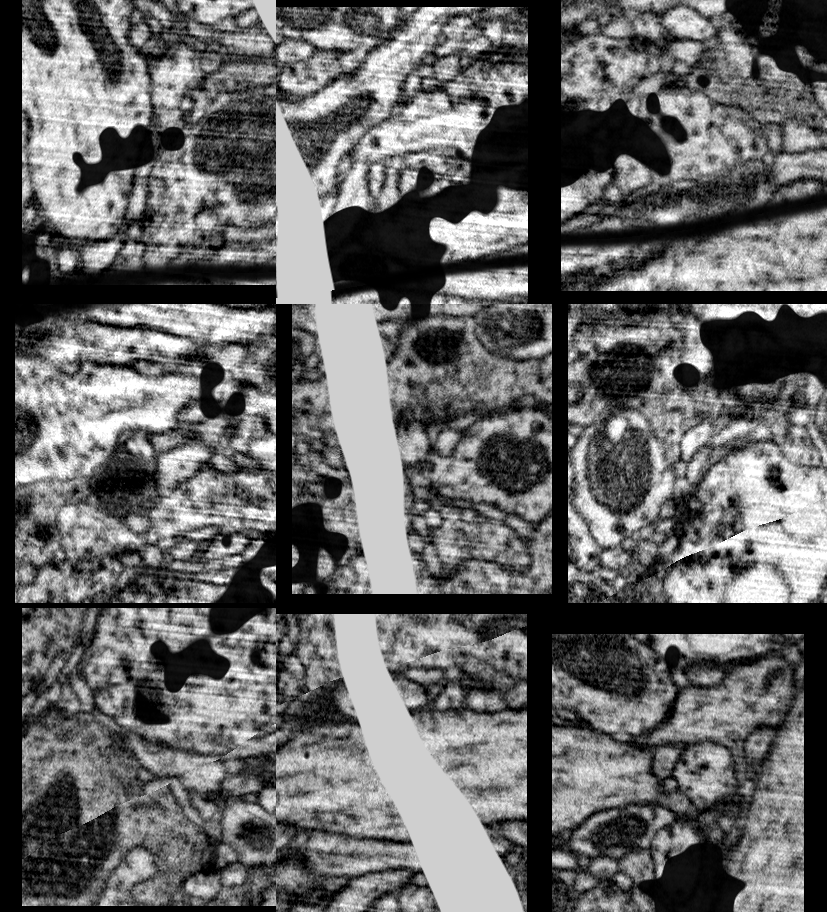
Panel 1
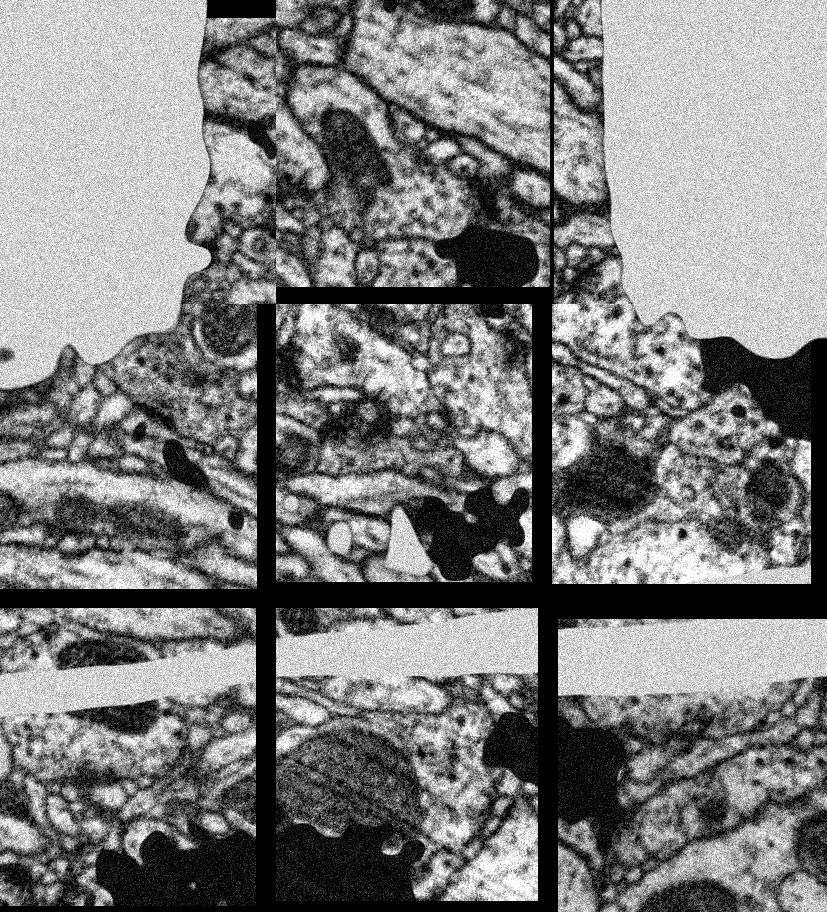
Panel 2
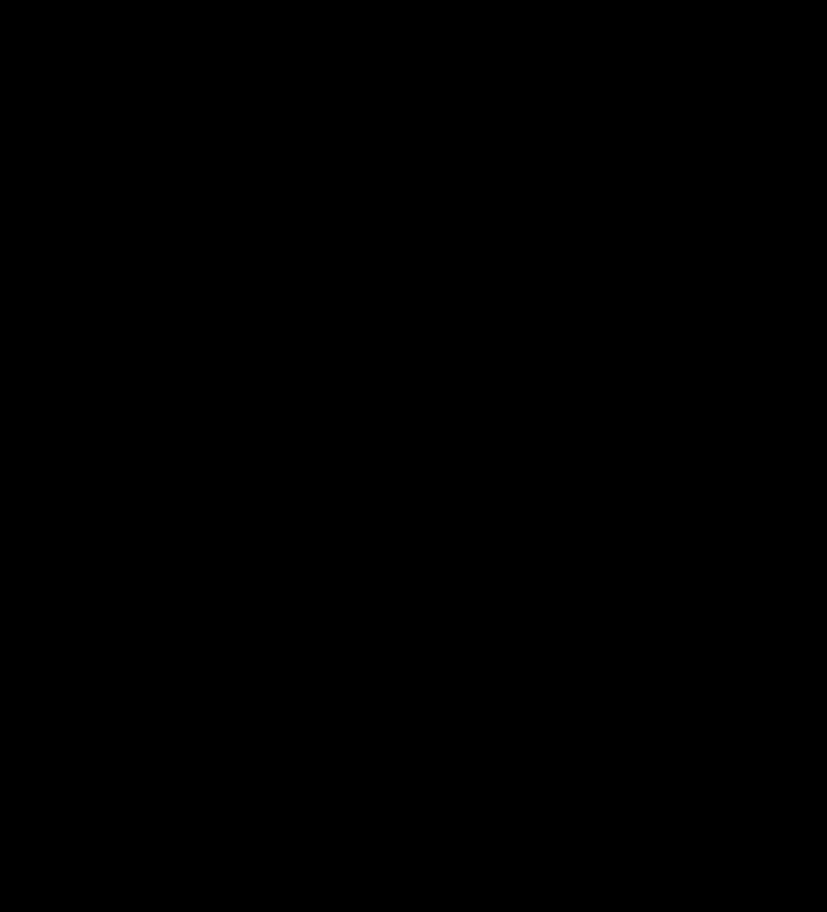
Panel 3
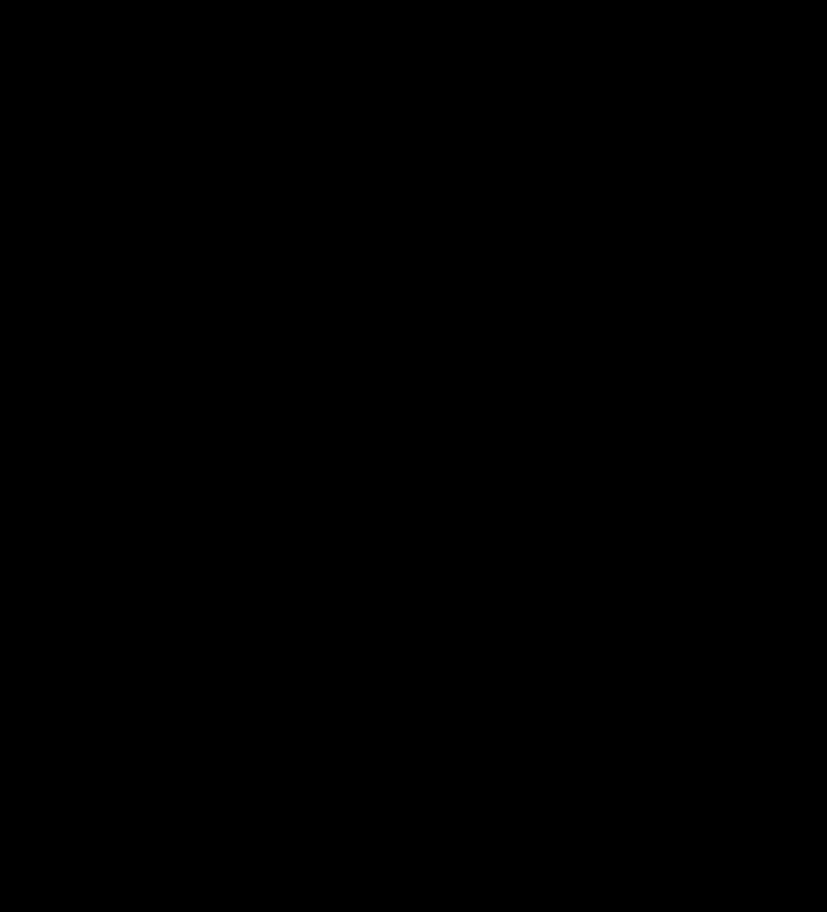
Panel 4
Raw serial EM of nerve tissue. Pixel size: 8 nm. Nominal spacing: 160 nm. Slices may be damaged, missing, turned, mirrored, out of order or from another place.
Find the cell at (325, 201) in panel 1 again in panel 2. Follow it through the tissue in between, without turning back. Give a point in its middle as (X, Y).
(303, 711)

